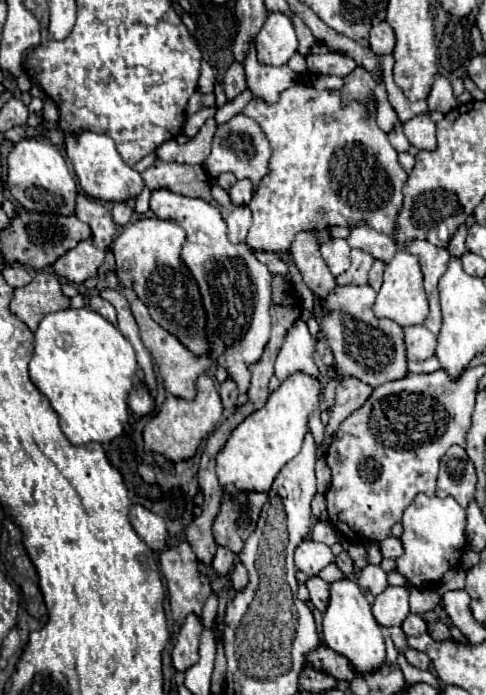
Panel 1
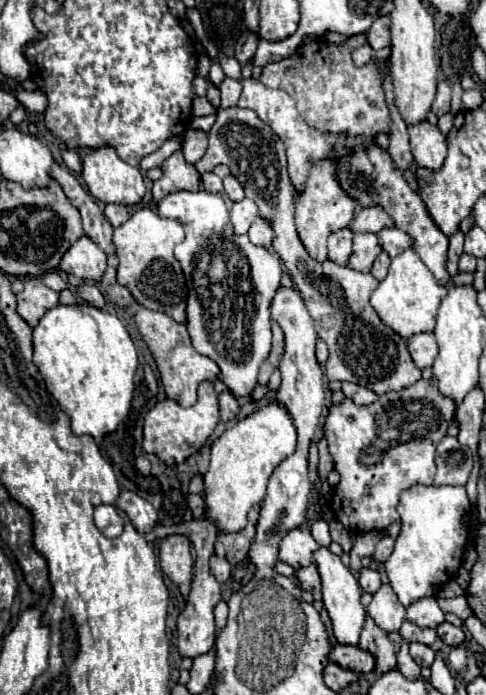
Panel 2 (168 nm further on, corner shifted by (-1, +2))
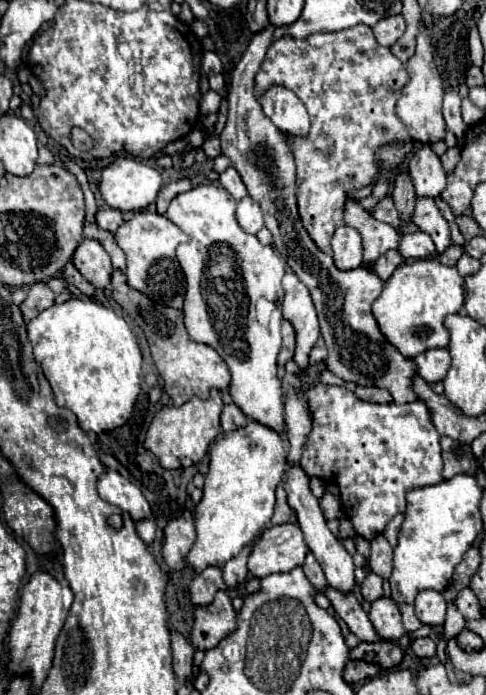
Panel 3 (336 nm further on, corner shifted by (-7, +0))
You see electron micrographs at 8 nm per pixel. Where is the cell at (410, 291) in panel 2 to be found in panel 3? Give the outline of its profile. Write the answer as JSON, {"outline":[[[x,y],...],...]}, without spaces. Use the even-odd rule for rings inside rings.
{"outline":[[[426,258],[414,264],[400,264],[394,270],[394,274],[386,280],[382,294],[372,304],[372,314],[384,338],[388,338],[388,342],[392,342],[404,358],[416,358],[416,354],[422,354],[424,350],[448,346],[450,334],[444,326],[444,318],[460,312],[464,298],[464,278],[458,270]]]}

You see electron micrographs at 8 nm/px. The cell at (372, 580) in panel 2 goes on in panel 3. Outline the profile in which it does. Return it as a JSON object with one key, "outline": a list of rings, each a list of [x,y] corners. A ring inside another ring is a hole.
{"outline":[[[368,572],[366,580],[364,580],[362,586],[360,586],[360,594],[362,594],[362,598],[368,600],[368,602],[378,600],[378,598],[382,596],[382,578],[380,578],[378,574],[374,574],[374,572]]]}

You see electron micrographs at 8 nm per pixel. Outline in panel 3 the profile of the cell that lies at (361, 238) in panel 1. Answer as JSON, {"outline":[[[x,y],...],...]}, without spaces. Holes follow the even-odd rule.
{"outline":[[[414,232],[414,234],[402,234],[398,252],[404,258],[426,258],[436,254],[436,246],[428,234]]]}

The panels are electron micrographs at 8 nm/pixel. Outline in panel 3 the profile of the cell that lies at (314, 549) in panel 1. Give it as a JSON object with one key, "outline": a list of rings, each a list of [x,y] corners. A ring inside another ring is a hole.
{"outline":[[[298,524],[270,526],[252,546],[248,570],[256,578],[266,578],[268,574],[276,572],[288,572],[296,566],[302,566],[306,552],[308,546]]]}

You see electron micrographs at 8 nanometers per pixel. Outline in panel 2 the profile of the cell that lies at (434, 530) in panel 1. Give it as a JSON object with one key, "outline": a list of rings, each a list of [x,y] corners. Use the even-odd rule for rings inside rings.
{"outline":[[[412,486],[402,492],[398,504],[398,514],[402,520],[400,536],[396,538],[396,548],[384,562],[390,586],[398,594],[404,606],[414,600],[434,596],[440,588],[454,578],[462,562],[462,552],[468,540],[470,522],[470,502],[464,486]]]}

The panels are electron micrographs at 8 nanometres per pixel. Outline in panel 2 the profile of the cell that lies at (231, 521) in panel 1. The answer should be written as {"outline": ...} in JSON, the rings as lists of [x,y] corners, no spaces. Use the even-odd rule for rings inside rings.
{"outline":[[[258,504],[254,508],[250,508],[250,512],[248,512],[248,524],[246,524],[246,528],[242,532],[232,532],[232,534],[218,532],[216,554],[218,556],[226,556],[232,566],[242,564],[246,560],[246,556],[248,556],[250,542],[252,542],[252,538],[256,534],[258,512],[260,512],[260,506]]]}

